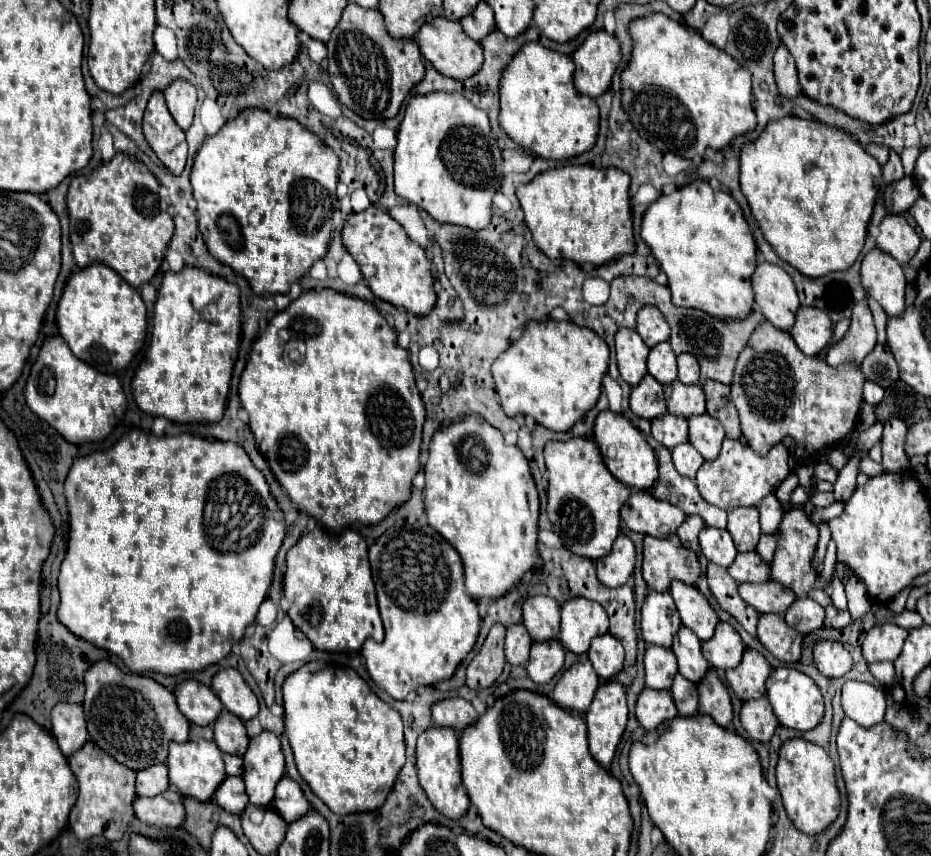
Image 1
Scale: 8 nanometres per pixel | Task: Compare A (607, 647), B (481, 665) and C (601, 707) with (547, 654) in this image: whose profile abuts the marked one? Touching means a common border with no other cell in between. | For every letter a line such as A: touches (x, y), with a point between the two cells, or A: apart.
A: apart
B: apart
C: apart

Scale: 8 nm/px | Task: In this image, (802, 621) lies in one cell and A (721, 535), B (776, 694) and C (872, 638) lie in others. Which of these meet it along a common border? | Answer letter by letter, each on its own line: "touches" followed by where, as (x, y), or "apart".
A: apart
B: apart
C: apart

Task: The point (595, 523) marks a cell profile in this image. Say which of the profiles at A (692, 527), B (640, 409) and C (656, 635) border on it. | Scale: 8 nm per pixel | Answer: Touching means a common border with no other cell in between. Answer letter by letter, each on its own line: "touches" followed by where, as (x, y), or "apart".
A: apart
B: apart
C: apart

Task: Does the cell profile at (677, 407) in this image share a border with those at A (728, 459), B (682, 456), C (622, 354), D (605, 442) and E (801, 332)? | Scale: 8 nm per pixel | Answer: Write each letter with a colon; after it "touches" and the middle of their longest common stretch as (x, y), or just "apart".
A: apart
B: apart
C: apart
D: apart
E: apart

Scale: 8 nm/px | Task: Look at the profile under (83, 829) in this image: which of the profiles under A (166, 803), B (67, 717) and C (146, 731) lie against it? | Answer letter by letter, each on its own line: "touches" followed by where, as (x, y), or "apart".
A: touches (133, 807)
B: touches (79, 749)
C: touches (110, 756)

